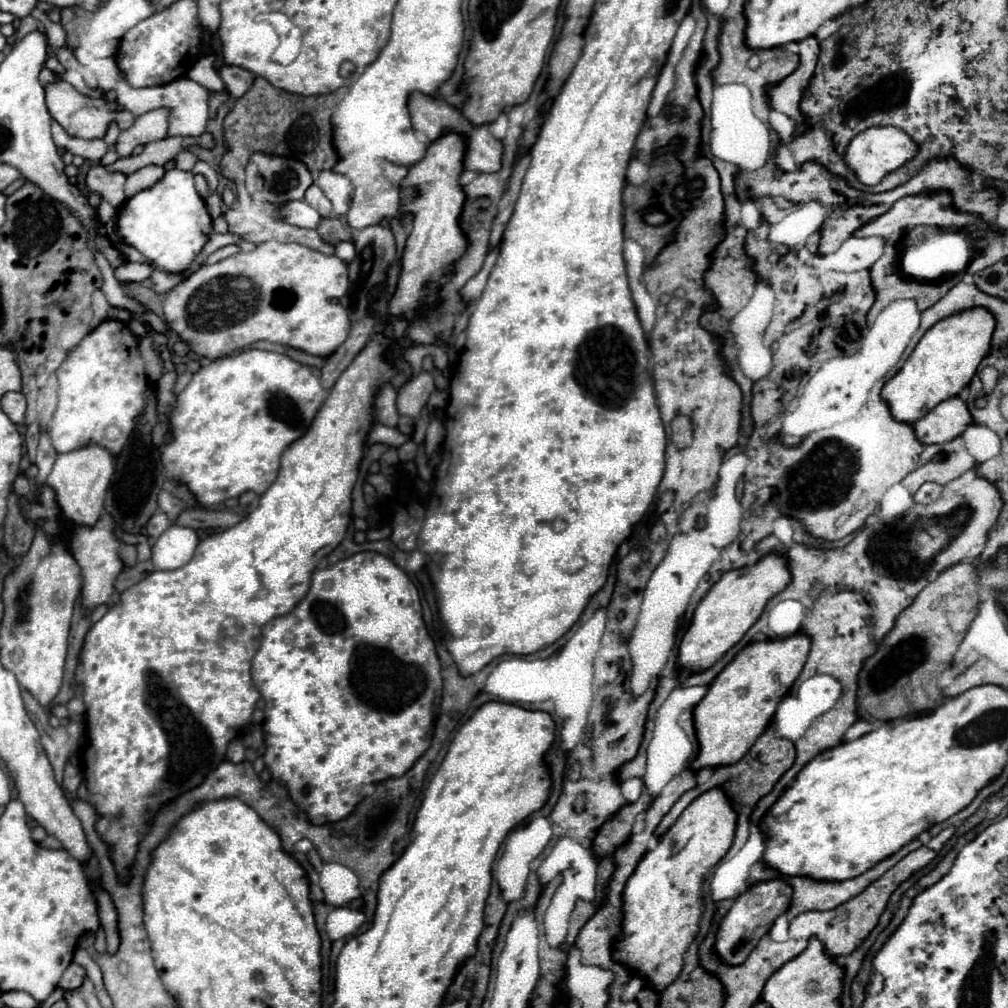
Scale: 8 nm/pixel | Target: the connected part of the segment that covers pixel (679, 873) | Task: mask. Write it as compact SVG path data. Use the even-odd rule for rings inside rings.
M712 788L698 796L672 824L672 828L660 838L658 846L648 852L640 864L636 866L634 874L628 878L624 888L624 948L620 948L620 960L630 966L634 972L646 978L646 982L656 990L664 990L672 984L682 972L682 956L690 948L692 940L698 934L698 922L702 916L702 882L710 868L714 868L730 850L734 842L738 814L732 808L730 798L722 788Z

